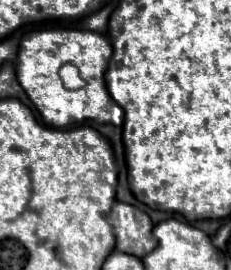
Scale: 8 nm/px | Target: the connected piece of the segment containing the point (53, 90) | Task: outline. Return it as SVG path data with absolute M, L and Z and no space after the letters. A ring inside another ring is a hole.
M41 29L27 33L19 43L17 53L17 81L41 113L43 121L53 127L69 127L83 121L111 123L121 126L124 121L123 109L113 105L113 99L105 87L105 71L111 59L111 43L97 31L81 29ZM71 63L79 69L81 79L87 81L83 89L69 91L59 81L59 67Z

